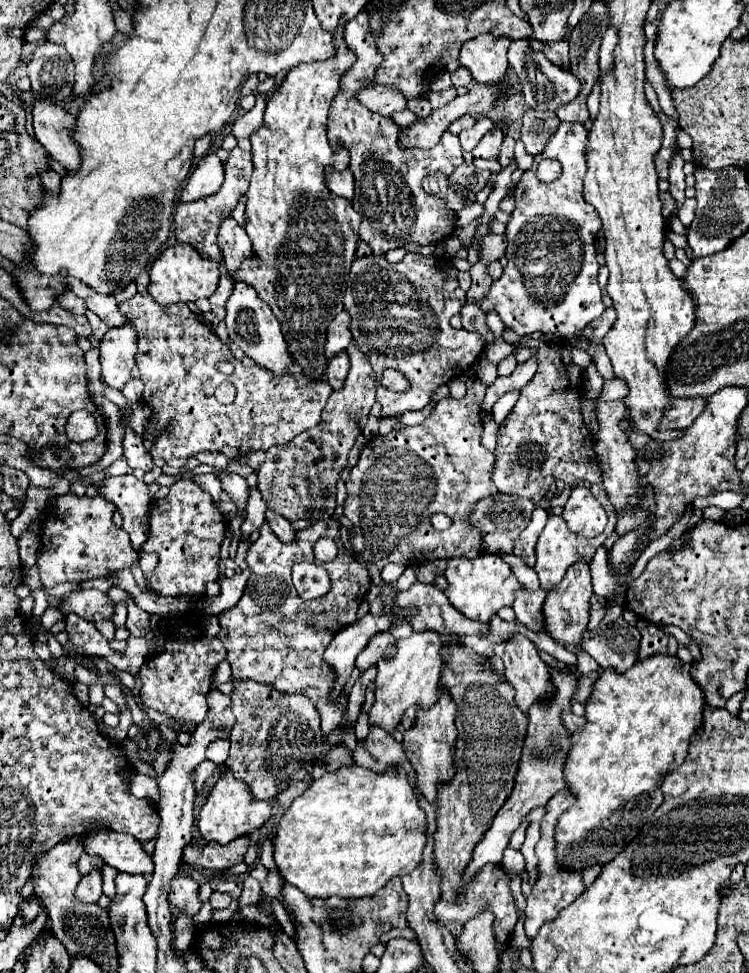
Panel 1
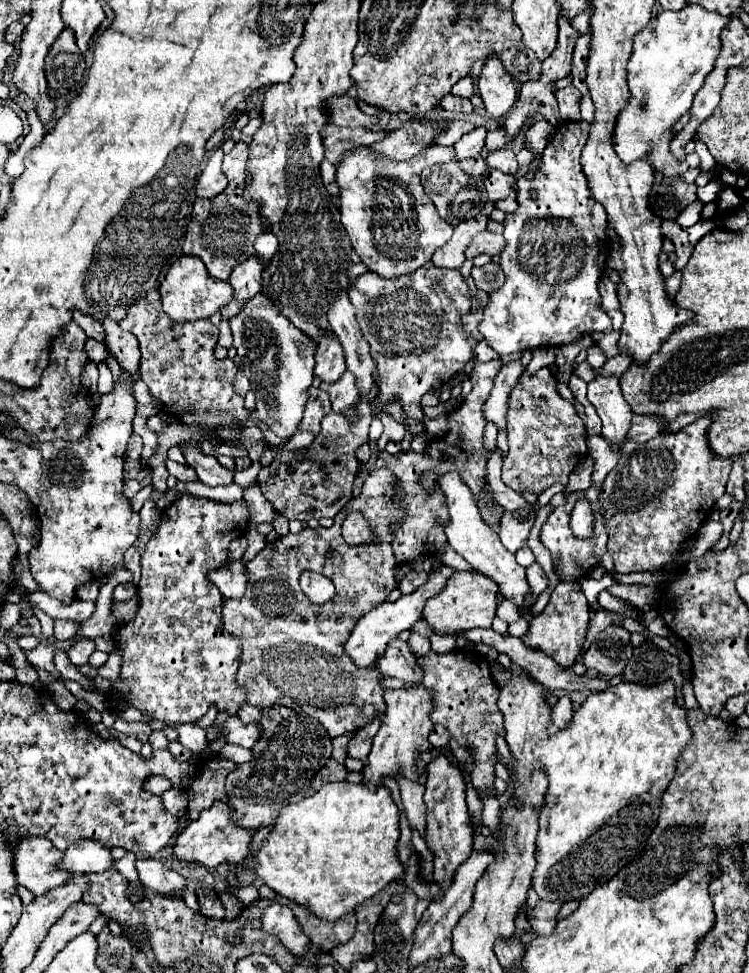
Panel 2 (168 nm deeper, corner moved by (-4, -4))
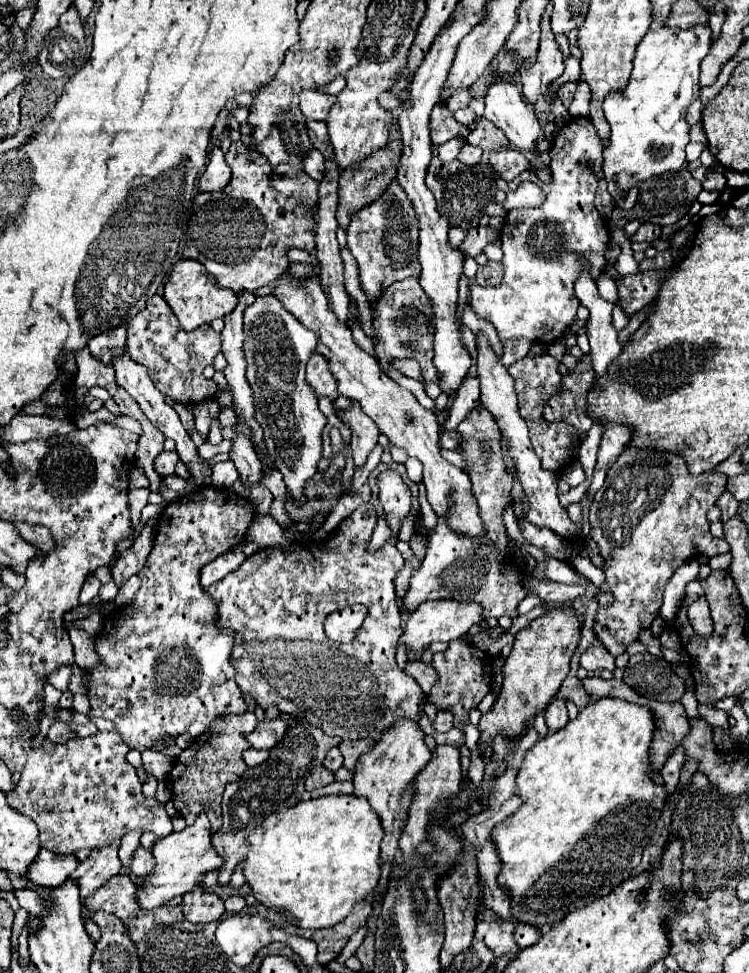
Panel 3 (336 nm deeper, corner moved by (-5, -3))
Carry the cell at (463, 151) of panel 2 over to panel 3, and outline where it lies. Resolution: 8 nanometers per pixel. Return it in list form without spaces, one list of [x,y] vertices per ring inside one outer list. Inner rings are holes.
[[[453,138],[453,140],[449,140],[447,144],[441,144],[441,146],[439,146],[437,156],[439,156],[443,162],[453,162],[465,144],[467,144],[467,140],[463,140],[463,138]]]

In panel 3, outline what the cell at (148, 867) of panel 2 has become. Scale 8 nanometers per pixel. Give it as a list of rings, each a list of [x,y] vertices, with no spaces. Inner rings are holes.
[[[139,846],[133,854],[131,874],[133,874],[133,878],[141,878],[141,876],[149,876],[149,872],[153,872],[153,854]]]

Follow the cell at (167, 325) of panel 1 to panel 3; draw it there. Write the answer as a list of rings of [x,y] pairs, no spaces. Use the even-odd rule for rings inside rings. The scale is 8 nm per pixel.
[[[155,294],[147,306],[137,312],[127,328],[127,348],[135,362],[149,368],[149,376],[155,382],[157,390],[167,398],[183,404],[197,404],[207,398],[215,398],[221,388],[203,376],[205,366],[213,364],[213,358],[221,350],[221,334],[215,332],[209,324],[197,328],[197,332],[181,332],[177,318],[173,316],[165,298]]]

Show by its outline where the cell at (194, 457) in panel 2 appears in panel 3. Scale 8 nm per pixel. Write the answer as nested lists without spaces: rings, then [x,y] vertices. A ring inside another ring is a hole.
[[[125,350],[121,356],[117,356],[117,360],[113,360],[113,368],[115,368],[115,372],[117,372],[117,376],[115,376],[117,384],[123,386],[123,388],[137,400],[137,404],[141,406],[143,414],[151,420],[151,424],[153,424],[155,428],[159,428],[167,438],[173,438],[173,440],[175,440],[175,444],[177,444],[177,454],[179,454],[181,462],[187,466],[187,470],[191,472],[195,484],[197,484],[199,488],[201,488],[203,484],[211,484],[211,466],[209,466],[205,460],[199,458],[197,446],[193,444],[193,440],[189,438],[187,430],[183,428],[183,424],[181,424],[181,420],[179,420],[179,414],[177,414],[169,404],[165,404],[165,396],[155,388],[153,380],[149,380],[149,374],[145,372],[145,368],[141,368],[141,364],[137,364],[137,362],[129,356],[127,350]]]

